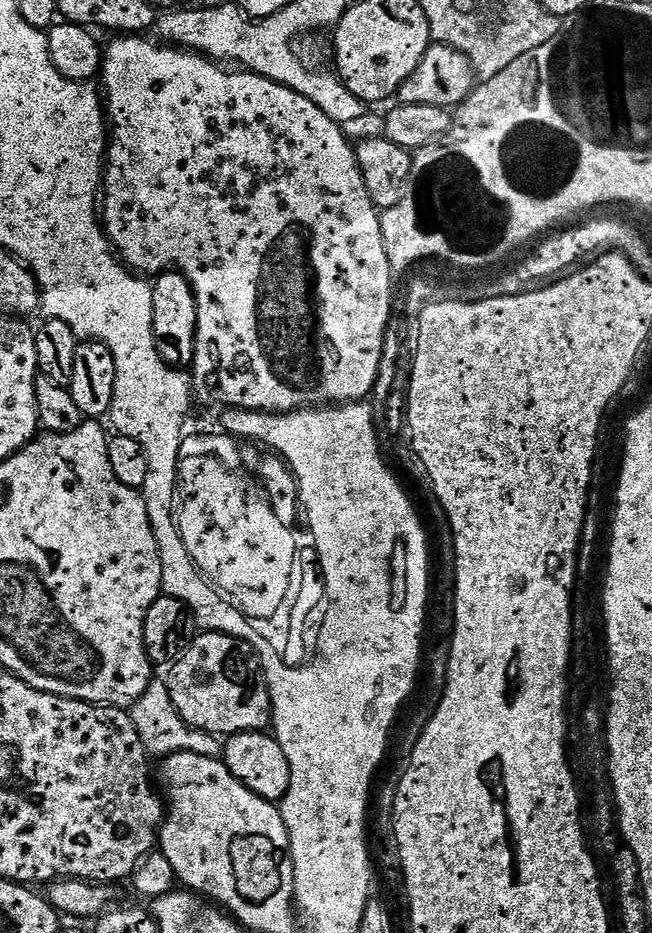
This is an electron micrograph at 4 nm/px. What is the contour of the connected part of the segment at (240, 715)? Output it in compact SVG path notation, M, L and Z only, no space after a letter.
M201 631L197 636L197 640L188 649L185 647L179 653L178 659L171 665L172 673L166 676L170 698L181 718L192 728L208 732L217 738L267 729L272 718L272 703L257 649L247 640L228 637L222 633Z

